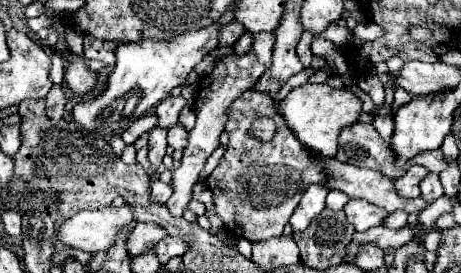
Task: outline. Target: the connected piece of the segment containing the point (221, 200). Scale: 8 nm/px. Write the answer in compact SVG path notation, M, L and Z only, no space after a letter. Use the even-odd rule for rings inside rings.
M253 89L247 90L233 102L227 114L225 130L229 134L229 146L219 166L207 178L207 188L213 192L217 214L231 234L243 236L251 242L281 236L307 186L325 186L329 182L323 160L311 156L309 150L297 142L293 132L285 126L285 120L275 111L273 99ZM263 116L273 118L277 126L271 142L261 142L249 134L253 120Z

